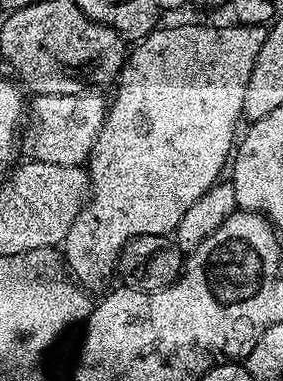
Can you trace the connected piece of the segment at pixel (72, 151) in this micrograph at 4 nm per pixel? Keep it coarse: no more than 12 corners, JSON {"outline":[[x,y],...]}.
{"outline":[[37,95],[21,131],[28,160],[86,164],[108,100]]}

